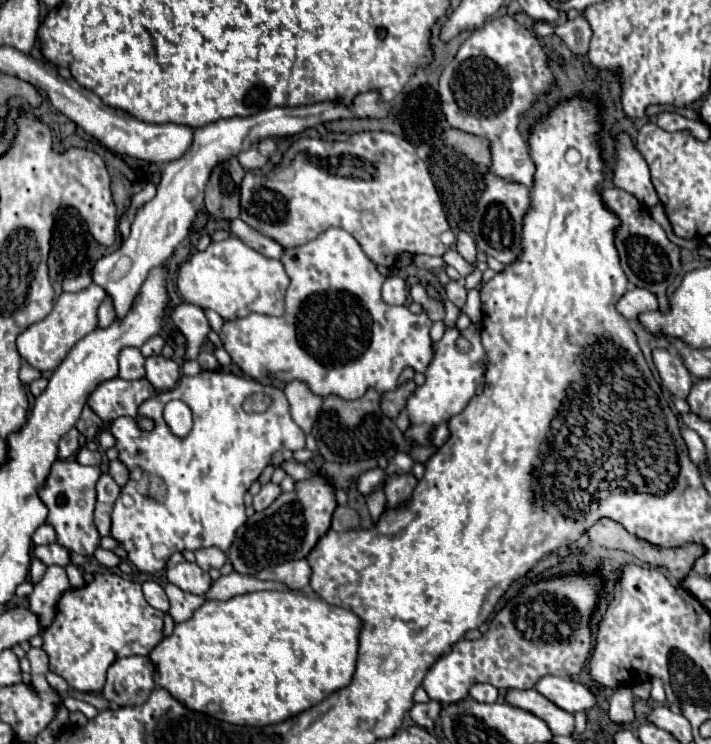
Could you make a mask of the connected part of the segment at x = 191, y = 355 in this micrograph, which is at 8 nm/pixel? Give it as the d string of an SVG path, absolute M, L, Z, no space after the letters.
M179 304L177 308L173 308L171 318L187 340L187 350L185 350L183 360L195 360L207 334L211 332L211 326L209 326L203 310L193 304Z

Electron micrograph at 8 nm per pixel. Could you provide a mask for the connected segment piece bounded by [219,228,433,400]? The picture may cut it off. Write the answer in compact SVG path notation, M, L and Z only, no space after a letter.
M329 228L327 232L319 234L315 240L299 246L299 248L289 248L285 250L285 256L283 256L283 266L291 278L291 286L287 290L287 296L285 296L285 314L275 318L275 316L263 316L263 314L249 314L241 320L233 320L233 322L225 322L219 336L221 336L221 342L223 342L223 348L229 352L231 360L253 380L261 380L261 376L265 376L265 372L269 376L275 376L279 374L279 380L283 382L289 382L289 380L303 380L309 384L309 388L317 394L317 396L329 396L329 394L337 394L345 400L357 400L361 398L367 388L375 388L377 392L389 392L389 390L395 390L397 388L397 378L399 374L403 372L403 368L411 366L415 372L425 372L427 366L431 364L433 360L433 340L429 336L429 330L433 326L433 320L429 318L427 312L421 312L421 314L411 314L407 306L389 306L383 302L381 298L381 284L385 282L385 276L381 276L375 268L375 264L371 260L367 260L365 252L359 248L359 242L345 230L341 228Z

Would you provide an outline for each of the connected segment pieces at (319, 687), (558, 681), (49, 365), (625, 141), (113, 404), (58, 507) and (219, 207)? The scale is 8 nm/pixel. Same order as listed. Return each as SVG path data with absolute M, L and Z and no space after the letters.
M253 592L253 594L243 594L235 596L231 600L209 600L203 606L199 606L193 616L181 624L175 626L173 634L169 638L163 638L149 654L151 662L155 664L155 682L169 690L181 704L187 704L187 708L215 716L219 720L231 722L231 724L245 724L245 726L267 726L267 724L277 724L283 722L291 716L301 714L303 710L309 710L311 706L319 704L323 698L327 698L331 692L345 688L355 672L355 662L357 662L357 648L359 648L359 632L361 632L361 620L355 616L351 610L331 606L325 600L317 596L307 596L307 594L297 594L297 592Z
M543 676L537 682L535 690L569 714L589 712L597 702L589 688L579 682L573 682L571 678L561 676Z
M91 284L91 286L87 286L85 290L79 290L79 292L63 292L57 298L49 316L45 320L29 326L17 338L17 350L19 350L21 358L27 360L33 368L37 368L41 372L43 370L55 370L65 360L69 350L83 336L87 336L89 332L93 332L97 328L97 308L105 300L105 296L107 296L107 292L97 284Z
M619 132L615 136L613 184L633 194L647 208L659 202L659 196L651 184L647 162L643 160L641 152L635 148L631 136L625 132Z
M113 378L95 388L87 404L103 420L111 422L121 416L135 416L141 402L155 396L155 388L147 384L145 378L129 382L123 378Z
M57 460L53 462L45 484L39 488L39 498L49 510L49 516L45 522L53 526L57 534L57 542L81 556L93 556L101 540L97 526L93 522L95 484L99 476L101 476L99 466L81 466L75 460Z
M237 160L219 164L211 174L205 190L205 210L215 220L235 220L239 218L239 186L245 170Z

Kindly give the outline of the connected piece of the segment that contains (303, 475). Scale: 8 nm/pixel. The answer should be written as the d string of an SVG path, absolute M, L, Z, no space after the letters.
M285 461L281 464L281 467L287 474L289 474L296 482L300 480L304 480L310 478L316 472L310 470L303 463L299 463L296 461Z

